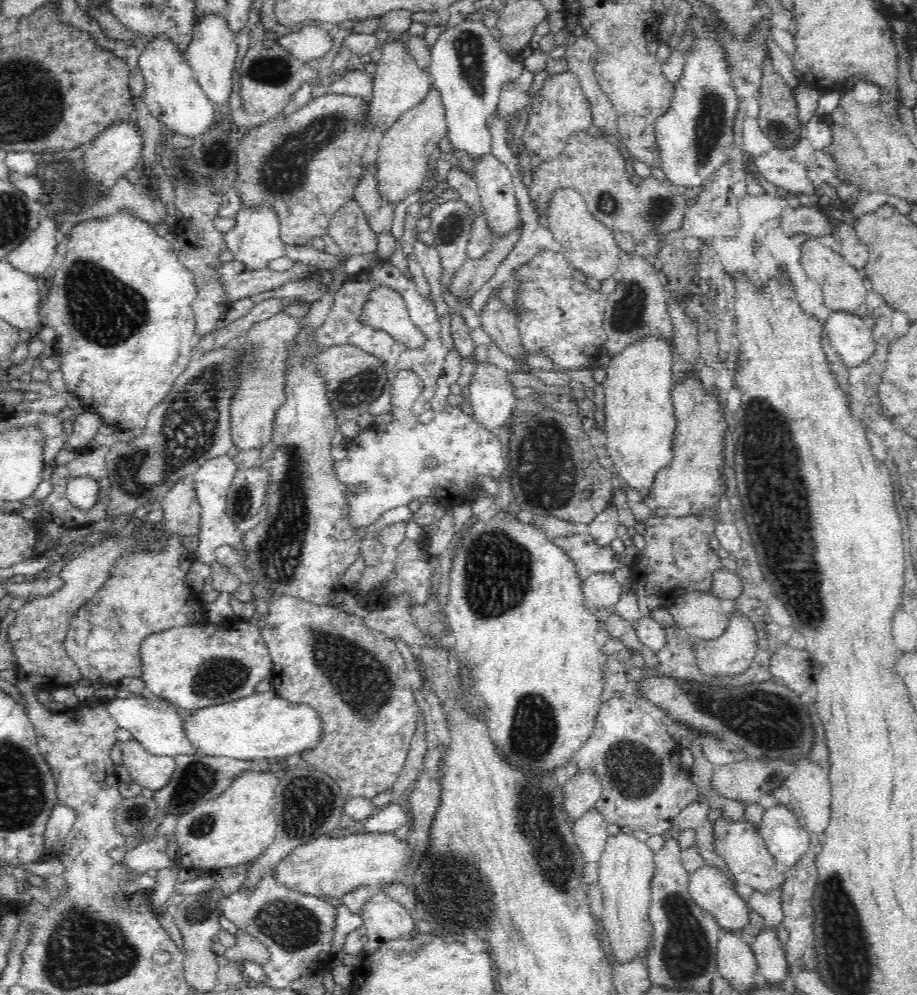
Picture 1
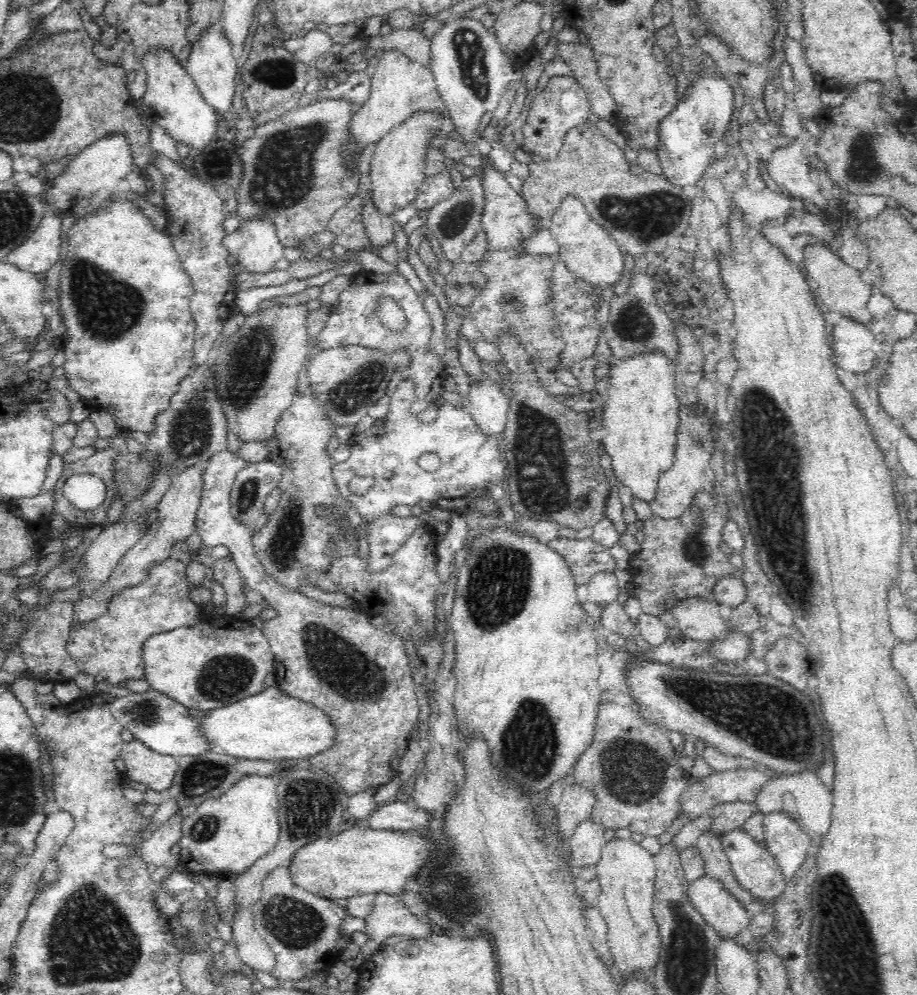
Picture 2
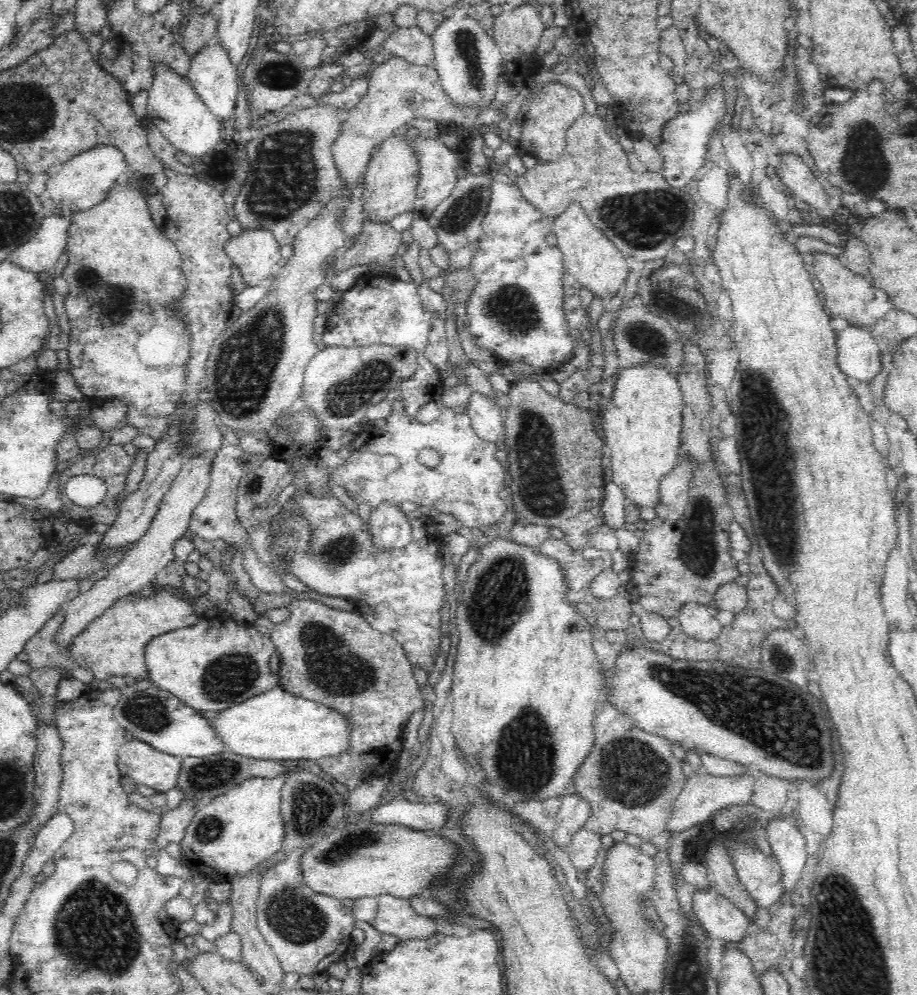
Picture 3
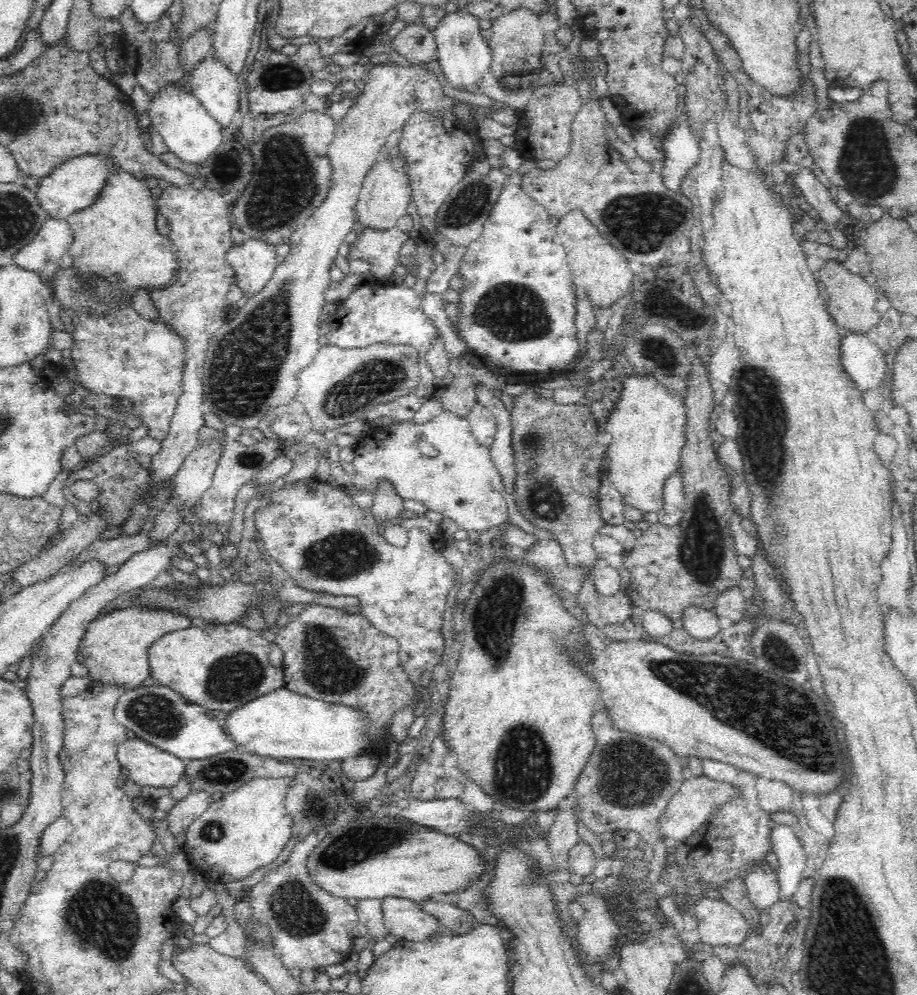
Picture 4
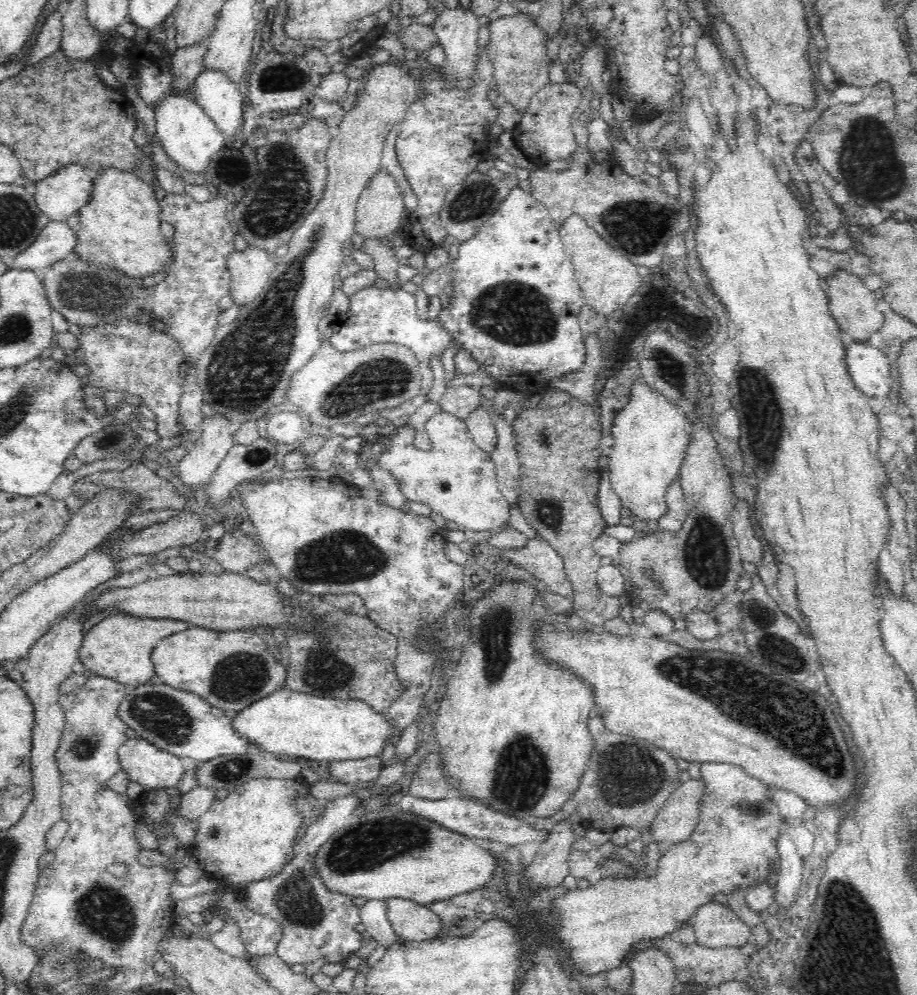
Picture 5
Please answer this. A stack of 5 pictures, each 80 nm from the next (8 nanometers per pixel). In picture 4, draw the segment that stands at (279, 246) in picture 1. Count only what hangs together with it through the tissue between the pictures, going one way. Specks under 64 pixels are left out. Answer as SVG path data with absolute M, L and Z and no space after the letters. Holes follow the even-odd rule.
M250 238L244 240L244 244L233 244L233 247L227 252L227 261L234 269L236 284L238 284L238 288L242 290L242 294L246 299L252 299L258 295L272 278L275 268L280 263L274 246L268 246L265 242Z

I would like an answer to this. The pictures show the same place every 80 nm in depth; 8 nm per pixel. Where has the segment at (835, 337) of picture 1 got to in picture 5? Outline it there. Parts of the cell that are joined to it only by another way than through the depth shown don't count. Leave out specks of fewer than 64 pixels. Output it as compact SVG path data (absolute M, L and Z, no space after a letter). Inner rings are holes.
M852 342L847 348L846 361L848 368L850 368L851 378L856 382L856 386L868 397L888 399L892 392L895 375L891 373L889 360L884 352L880 351L879 348L870 346L869 342Z

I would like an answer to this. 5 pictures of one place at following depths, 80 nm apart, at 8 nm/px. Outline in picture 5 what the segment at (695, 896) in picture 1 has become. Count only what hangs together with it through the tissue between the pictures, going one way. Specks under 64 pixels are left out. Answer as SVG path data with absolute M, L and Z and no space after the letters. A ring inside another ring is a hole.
M716 900L699 908L699 912L689 922L697 943L706 948L742 948L751 937L750 927L730 908Z

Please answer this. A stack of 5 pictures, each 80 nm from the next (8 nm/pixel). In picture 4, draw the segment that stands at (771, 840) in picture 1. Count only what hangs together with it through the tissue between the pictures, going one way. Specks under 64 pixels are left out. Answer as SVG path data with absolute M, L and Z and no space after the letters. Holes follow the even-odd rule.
M781 823L775 825L771 840L773 851L779 860L779 868L776 870L779 897L780 900L790 900L802 882L806 862L804 848L791 827Z

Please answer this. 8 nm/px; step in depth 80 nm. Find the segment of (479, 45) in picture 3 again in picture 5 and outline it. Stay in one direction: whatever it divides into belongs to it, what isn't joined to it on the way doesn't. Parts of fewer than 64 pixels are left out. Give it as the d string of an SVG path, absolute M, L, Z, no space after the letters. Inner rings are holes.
M458 5L456 8L445 8L441 10L433 22L432 27L437 36L437 42L442 43L446 51L445 68L451 78L456 81L468 81L475 78L476 66L480 62L478 52L478 17L470 10Z

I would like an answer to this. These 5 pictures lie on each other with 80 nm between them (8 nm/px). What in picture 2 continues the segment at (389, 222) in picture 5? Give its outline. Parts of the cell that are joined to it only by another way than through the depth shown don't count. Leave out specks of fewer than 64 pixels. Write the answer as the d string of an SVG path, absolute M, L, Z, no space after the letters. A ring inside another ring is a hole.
M416 112L372 148L373 155L369 162L372 180L369 202L380 214L396 214L416 198L418 188L425 177L425 146L430 142L432 134L440 130L441 125L439 114Z

